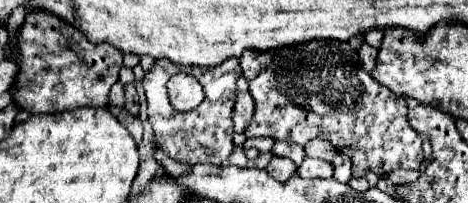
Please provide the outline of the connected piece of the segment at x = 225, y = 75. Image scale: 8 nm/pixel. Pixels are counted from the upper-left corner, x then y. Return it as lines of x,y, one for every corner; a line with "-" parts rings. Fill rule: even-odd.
157,58
151,66
151,70
145,72
143,88
149,102
149,122
155,130
155,142
157,148
167,152
173,160
183,164
223,164
229,154
233,152
233,108
237,98
237,78
241,76
239,58
227,58
227,62
221,62
219,66
179,66
175,62
167,62
163,58
-
185,72
199,80
199,84
205,90
205,100
191,110
191,112
177,112
167,98
167,80
169,76

